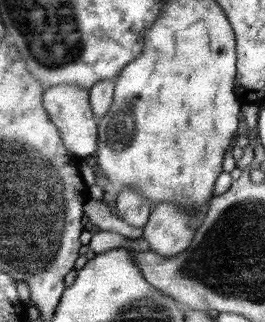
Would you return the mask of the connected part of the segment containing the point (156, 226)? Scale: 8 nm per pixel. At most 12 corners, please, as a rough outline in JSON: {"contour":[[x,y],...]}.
{"contour":[[155,205],[142,229],[150,250],[172,258],[198,230],[196,216]]}

